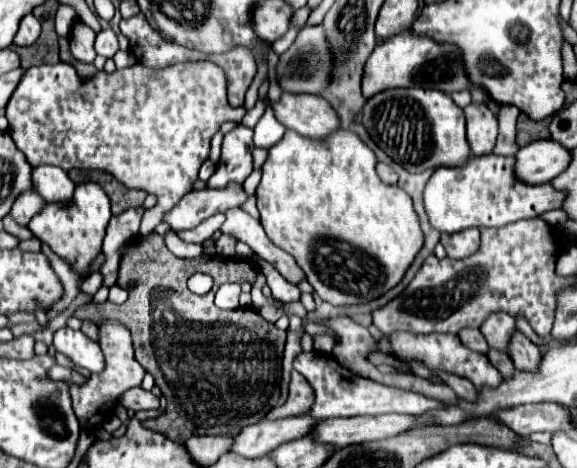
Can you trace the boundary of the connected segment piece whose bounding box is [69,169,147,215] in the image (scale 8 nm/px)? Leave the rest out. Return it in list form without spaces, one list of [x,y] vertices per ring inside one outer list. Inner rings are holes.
[[[71,169],[69,177],[75,183],[83,183],[85,179],[93,179],[93,181],[101,183],[101,187],[105,187],[105,193],[111,199],[111,211],[113,211],[113,215],[119,215],[127,207],[141,205],[145,201],[145,197],[147,197],[145,191],[135,191],[135,189],[125,187],[121,181],[117,181],[107,171],[99,171],[99,169],[89,169],[89,171],[87,169],[79,169],[77,171],[77,169]]]

